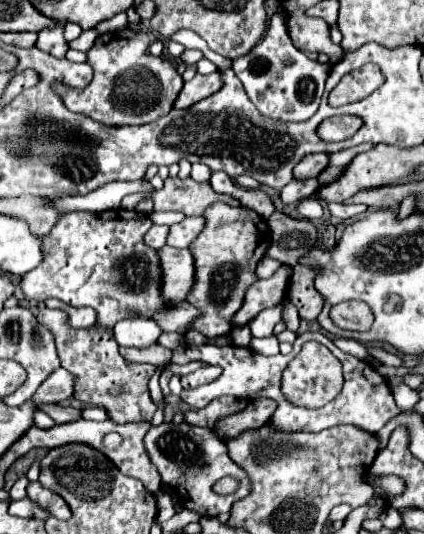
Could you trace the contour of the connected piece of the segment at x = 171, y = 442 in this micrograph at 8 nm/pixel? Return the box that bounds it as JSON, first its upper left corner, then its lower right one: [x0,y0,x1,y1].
[145,422,249,516]

